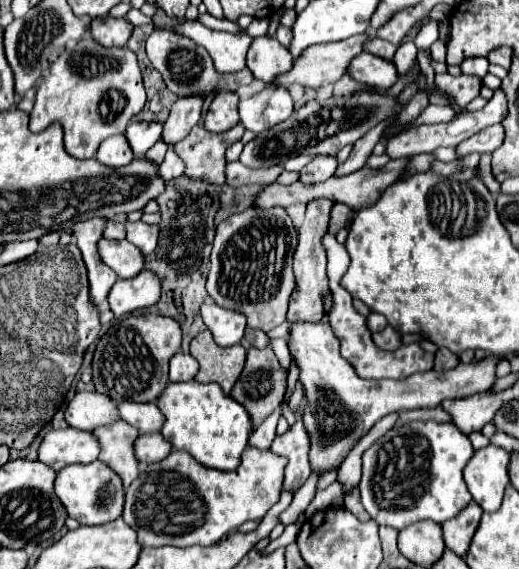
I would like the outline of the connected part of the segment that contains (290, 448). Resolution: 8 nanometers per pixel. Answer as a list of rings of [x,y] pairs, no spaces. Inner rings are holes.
[[[307,402],[297,406],[297,422],[293,426],[287,428],[285,434],[277,436],[271,452],[287,456],[289,464],[285,466],[285,482],[283,482],[283,490],[293,490],[297,492],[299,486],[309,478],[311,474],[311,464],[309,464],[309,436],[307,436],[307,428],[303,428],[303,408],[307,406]]]

